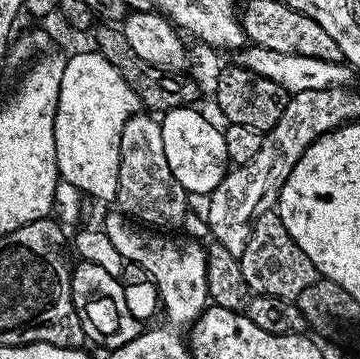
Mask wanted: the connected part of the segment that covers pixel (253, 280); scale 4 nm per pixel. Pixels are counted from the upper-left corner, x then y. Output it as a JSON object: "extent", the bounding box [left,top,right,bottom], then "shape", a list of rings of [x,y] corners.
{"extent":[240,211,320,299],"shape":[[[277,211],[261,213],[257,217],[240,260],[246,286],[250,288],[251,294],[263,293],[276,295],[280,299],[296,299],[300,291],[304,291],[304,287],[308,287],[320,277],[312,259],[308,259],[308,255],[304,255],[300,247],[296,247],[292,235],[288,235],[288,227],[284,227]]]}

